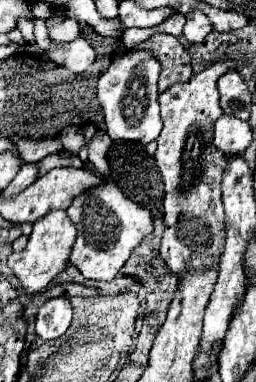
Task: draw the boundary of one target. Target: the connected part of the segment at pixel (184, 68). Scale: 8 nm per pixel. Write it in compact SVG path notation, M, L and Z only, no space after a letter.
M153 34L151 38L147 38L141 44L135 44L131 50L135 48L147 48L147 52L155 52L155 58L161 62L161 74L159 74L159 90L167 90L171 84L181 82L181 80L189 80L193 76L193 68L191 68L191 56L187 54L187 50L181 46L177 36L171 34Z

